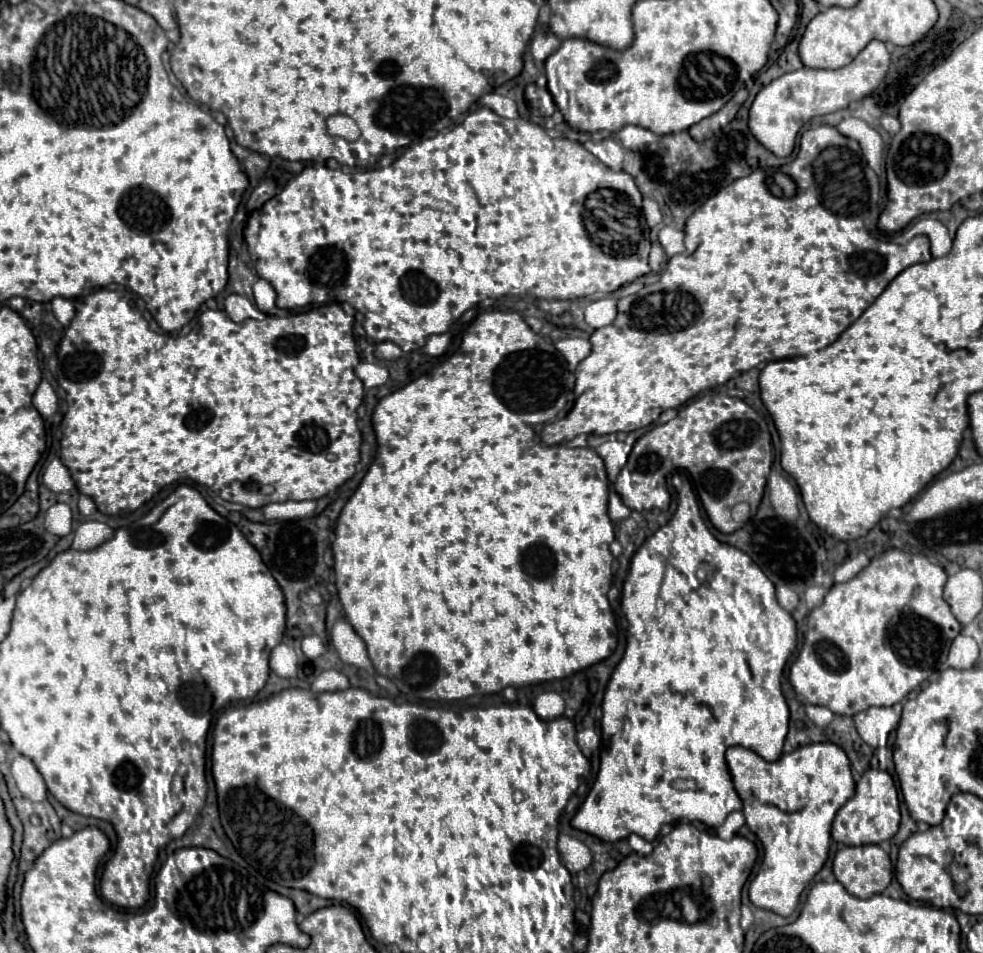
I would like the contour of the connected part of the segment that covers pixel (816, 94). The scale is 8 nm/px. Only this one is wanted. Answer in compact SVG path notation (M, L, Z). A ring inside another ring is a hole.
M871 40L859 56L837 70L817 70L801 68L787 72L767 84L751 104L749 110L749 128L753 136L775 156L789 156L795 148L795 136L801 130L803 122L809 122L815 116L831 114L847 108L851 102L869 96L885 78L889 70L889 52L883 42Z

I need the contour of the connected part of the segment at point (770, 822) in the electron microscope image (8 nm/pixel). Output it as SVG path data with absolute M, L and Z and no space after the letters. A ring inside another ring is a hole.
M833 742L801 746L791 754L783 754L775 762L767 762L743 746L731 746L725 758L735 790L743 800L742 812L747 826L757 834L765 848L763 864L749 886L749 898L759 908L771 910L779 916L791 916L799 904L801 892L827 860L831 844L831 820L835 818L835 812L855 792L849 758L843 748ZM777 764L781 764L785 772L793 772L793 776L801 772L801 776L809 780L809 796L805 796L805 808L801 808L801 812L781 812L777 806L757 804L757 800L753 800L753 780L761 780L761 776L777 776Z

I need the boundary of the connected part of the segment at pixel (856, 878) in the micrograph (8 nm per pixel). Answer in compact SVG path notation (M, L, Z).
M879 844L845 846L833 860L833 874L849 894L869 898L889 886L893 864Z

